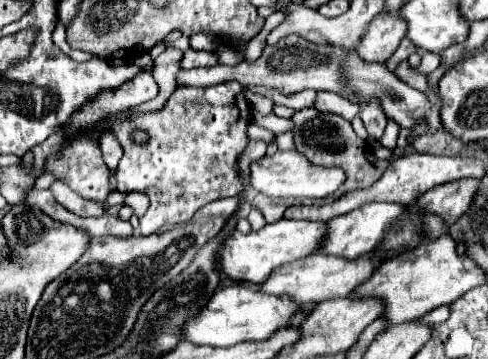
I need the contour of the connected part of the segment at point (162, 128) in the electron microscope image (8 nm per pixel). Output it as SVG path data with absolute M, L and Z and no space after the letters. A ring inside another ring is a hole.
M237 82L213 86L213 88L177 88L167 106L157 112L157 114L143 114L135 116L125 122L115 122L113 132L119 138L125 154L119 162L117 170L117 190L121 194L127 192L145 192L151 200L151 206L147 212L141 216L139 230L143 236L149 236L157 232L163 226L175 226L183 224L193 214L203 208L205 204L227 198L227 196L237 196L243 190L243 174L239 170L239 156L247 146L247 126L251 122L251 108L243 96L243 88L237 86ZM135 132L145 132L147 142L139 144L133 140Z

